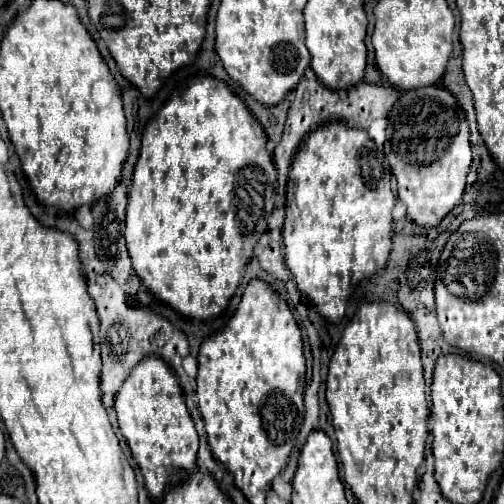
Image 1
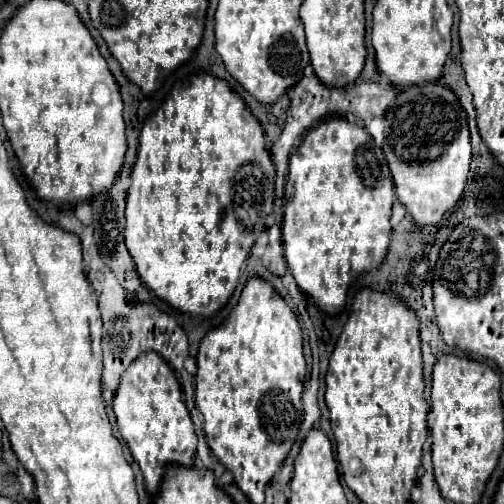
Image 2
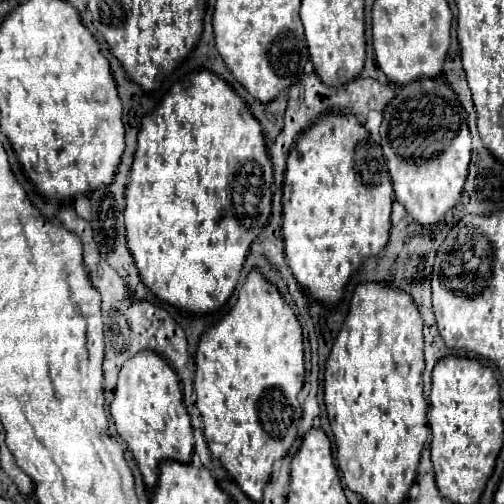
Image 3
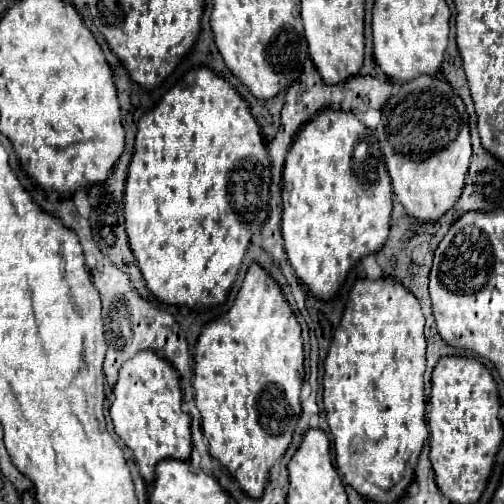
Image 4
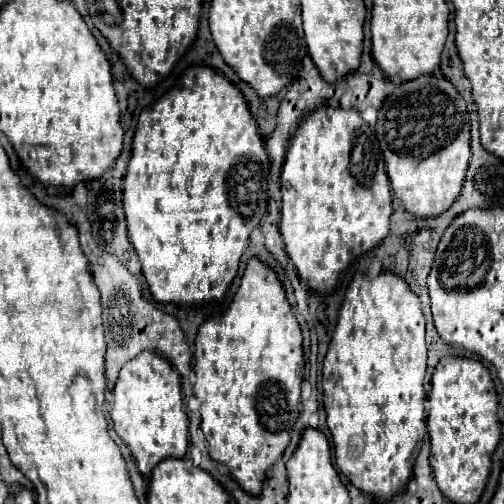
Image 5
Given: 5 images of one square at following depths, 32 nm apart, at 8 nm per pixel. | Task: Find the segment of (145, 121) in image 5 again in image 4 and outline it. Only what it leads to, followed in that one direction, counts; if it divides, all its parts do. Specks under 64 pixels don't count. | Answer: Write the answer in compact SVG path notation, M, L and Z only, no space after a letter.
M196 68L190 70L182 84L176 84L166 94L156 108L146 112L140 118L138 134L136 134L136 150L132 156L132 164L128 168L128 180L124 190L124 214L126 214L126 234L130 250L134 252L134 258L138 262L138 268L146 280L148 290L160 300L161 303L174 306L188 306L190 309L206 309L224 304L228 292L232 290L238 270L242 266L242 258L248 250L250 238L256 230L260 230L262 222L268 218L268 200L270 200L270 158L266 152L266 144L260 132L258 122L250 114L248 104L240 98L240 94L216 72L208 68Z

